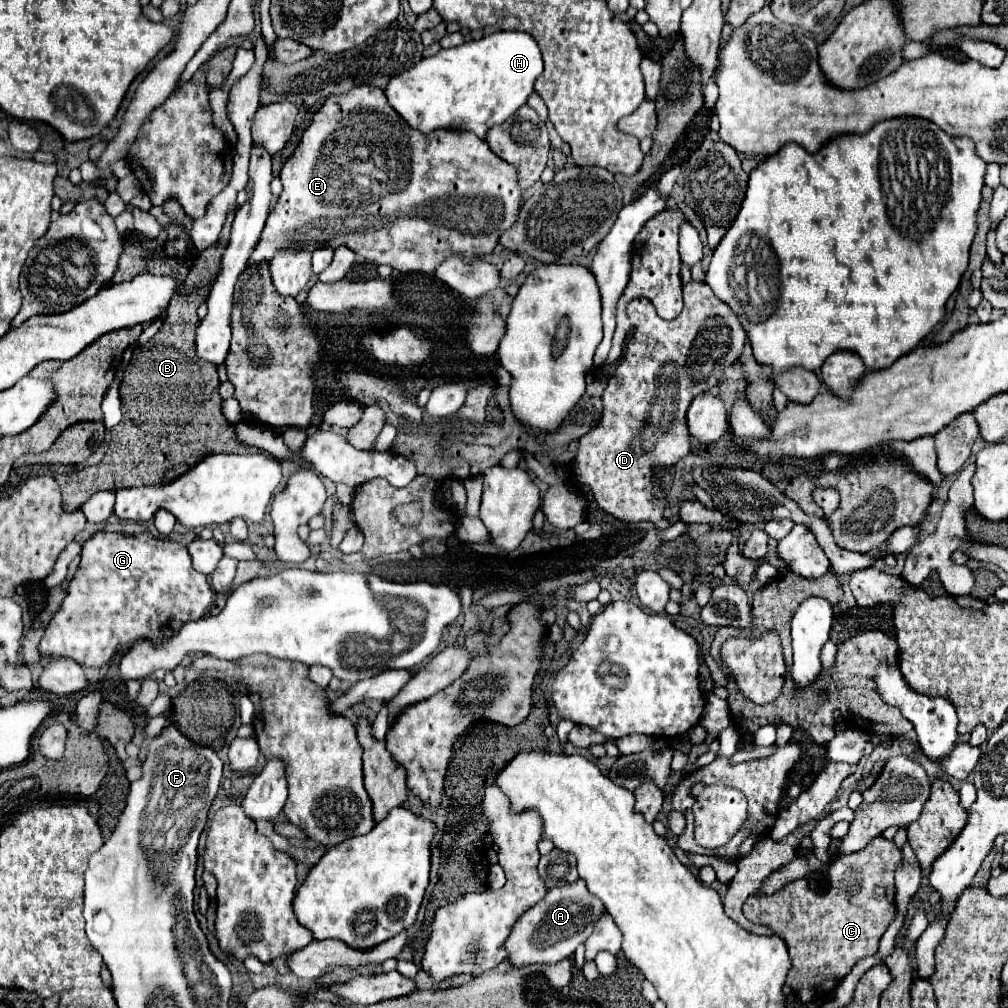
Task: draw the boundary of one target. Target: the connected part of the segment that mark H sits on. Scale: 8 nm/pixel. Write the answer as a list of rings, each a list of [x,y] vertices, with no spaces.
[[[495,32],[481,40],[465,42],[457,48],[439,50],[431,58],[423,58],[417,66],[393,76],[385,88],[389,104],[415,130],[431,134],[435,130],[469,130],[485,140],[487,130],[499,126],[515,114],[535,92],[533,86],[543,70],[543,58],[537,42],[525,32]]]

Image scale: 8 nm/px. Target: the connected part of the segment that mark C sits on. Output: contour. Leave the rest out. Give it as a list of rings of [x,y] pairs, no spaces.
[[[883,836],[875,838],[869,846],[853,854],[841,854],[827,872],[827,890],[815,892],[809,888],[805,878],[791,882],[779,894],[771,896],[751,896],[743,904],[743,914],[749,922],[769,926],[777,936],[787,942],[791,958],[791,970],[787,974],[787,986],[795,992],[809,992],[797,994],[803,1004],[815,998],[827,998],[831,990],[839,986],[839,982],[851,972],[851,968],[867,958],[873,956],[879,948],[879,940],[887,926],[895,916],[895,870],[903,862],[901,850]]]

